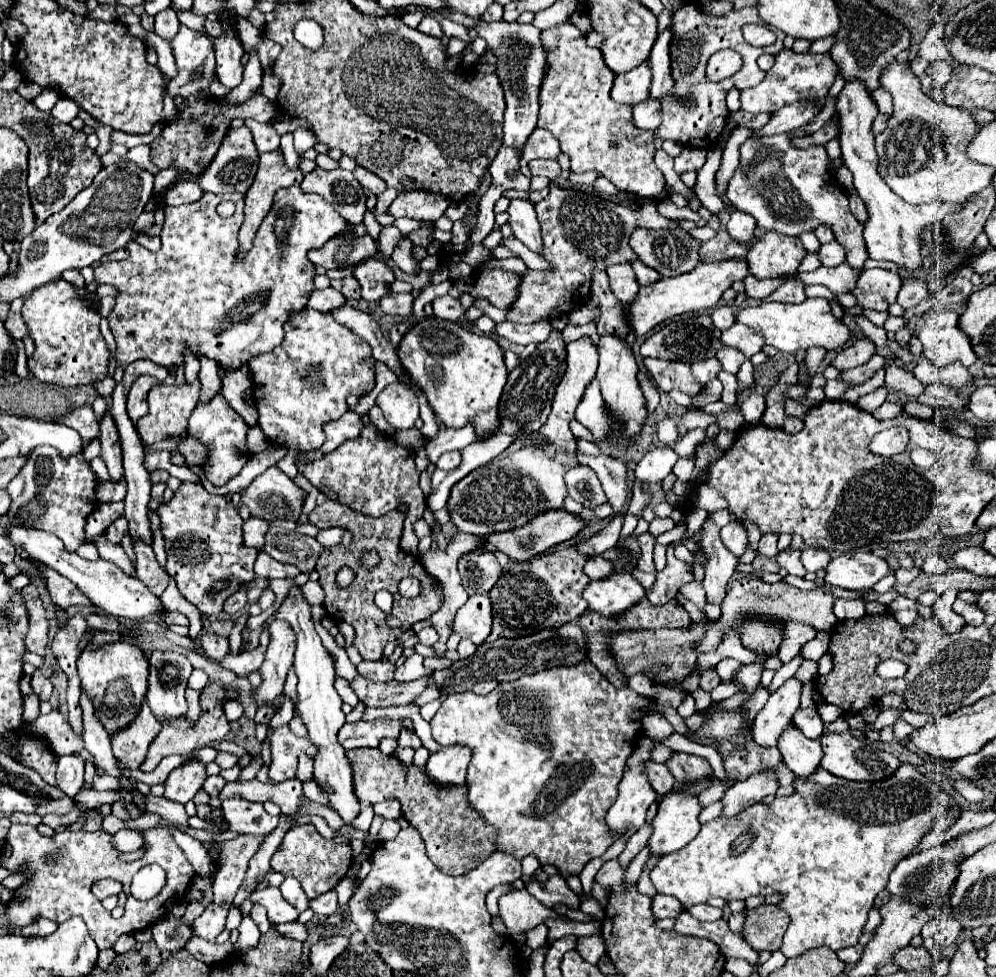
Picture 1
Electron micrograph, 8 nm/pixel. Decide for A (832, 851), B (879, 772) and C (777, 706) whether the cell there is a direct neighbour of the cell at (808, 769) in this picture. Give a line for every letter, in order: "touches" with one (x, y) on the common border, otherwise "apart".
A: touches (808, 776)
B: touches (822, 751)
C: touches (782, 733)

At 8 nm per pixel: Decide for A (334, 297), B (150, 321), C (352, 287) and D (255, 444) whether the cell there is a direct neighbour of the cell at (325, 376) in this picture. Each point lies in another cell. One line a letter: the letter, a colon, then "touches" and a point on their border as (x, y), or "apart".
A: touches (318, 311)
B: touches (283, 337)
C: apart
D: touches (263, 434)

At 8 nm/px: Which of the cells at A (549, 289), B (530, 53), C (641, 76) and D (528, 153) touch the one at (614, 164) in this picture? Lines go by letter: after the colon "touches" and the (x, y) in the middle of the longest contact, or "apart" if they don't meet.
A: touches (650, 199)
B: touches (542, 77)
C: touches (615, 100)
D: touches (551, 135)

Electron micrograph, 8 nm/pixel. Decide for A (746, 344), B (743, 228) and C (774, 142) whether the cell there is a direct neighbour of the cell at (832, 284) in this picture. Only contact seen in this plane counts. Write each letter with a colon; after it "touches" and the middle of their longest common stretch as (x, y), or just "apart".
A: apart
B: apart
C: touches (852, 266)

